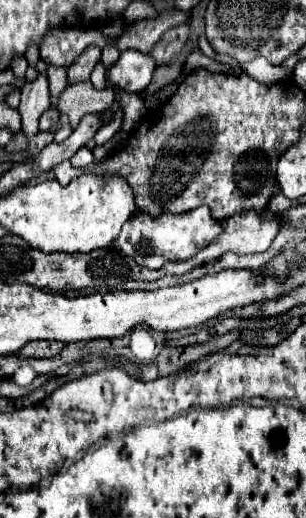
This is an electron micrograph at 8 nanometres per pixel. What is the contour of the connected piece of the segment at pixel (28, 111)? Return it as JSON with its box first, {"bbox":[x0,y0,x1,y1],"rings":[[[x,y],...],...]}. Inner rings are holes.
{"bbox":[21,73,51,137],"rings":[[[39,73],[35,81],[25,83],[21,89],[21,121],[23,121],[23,133],[33,137],[39,131],[39,117],[43,111],[51,107],[51,95],[49,95],[49,81],[47,73]]]}

